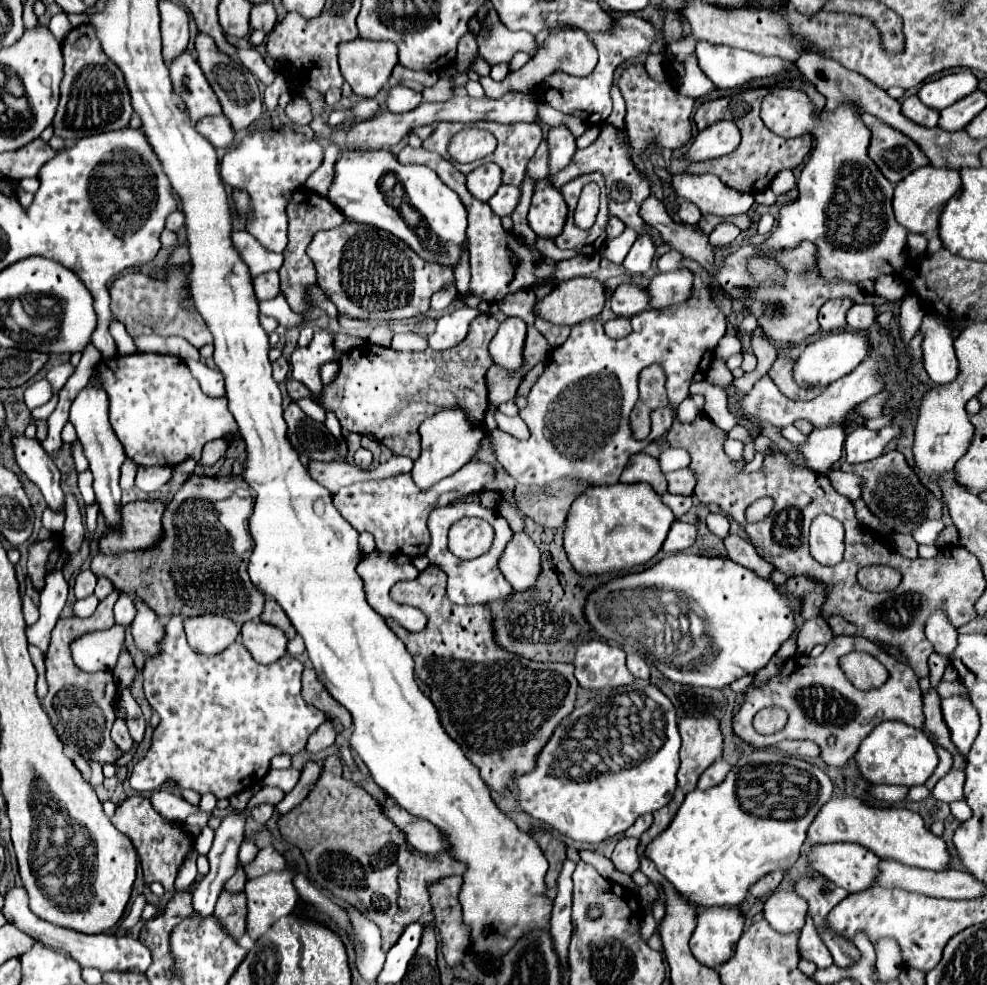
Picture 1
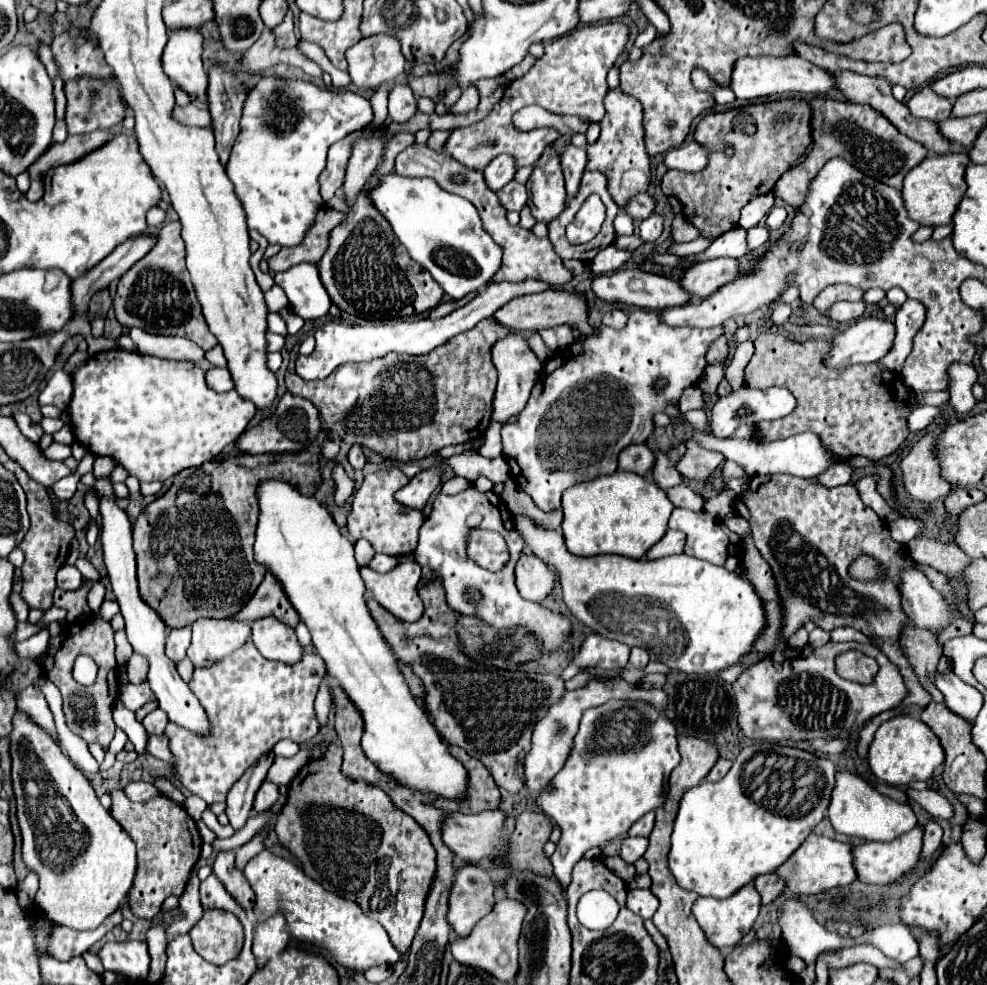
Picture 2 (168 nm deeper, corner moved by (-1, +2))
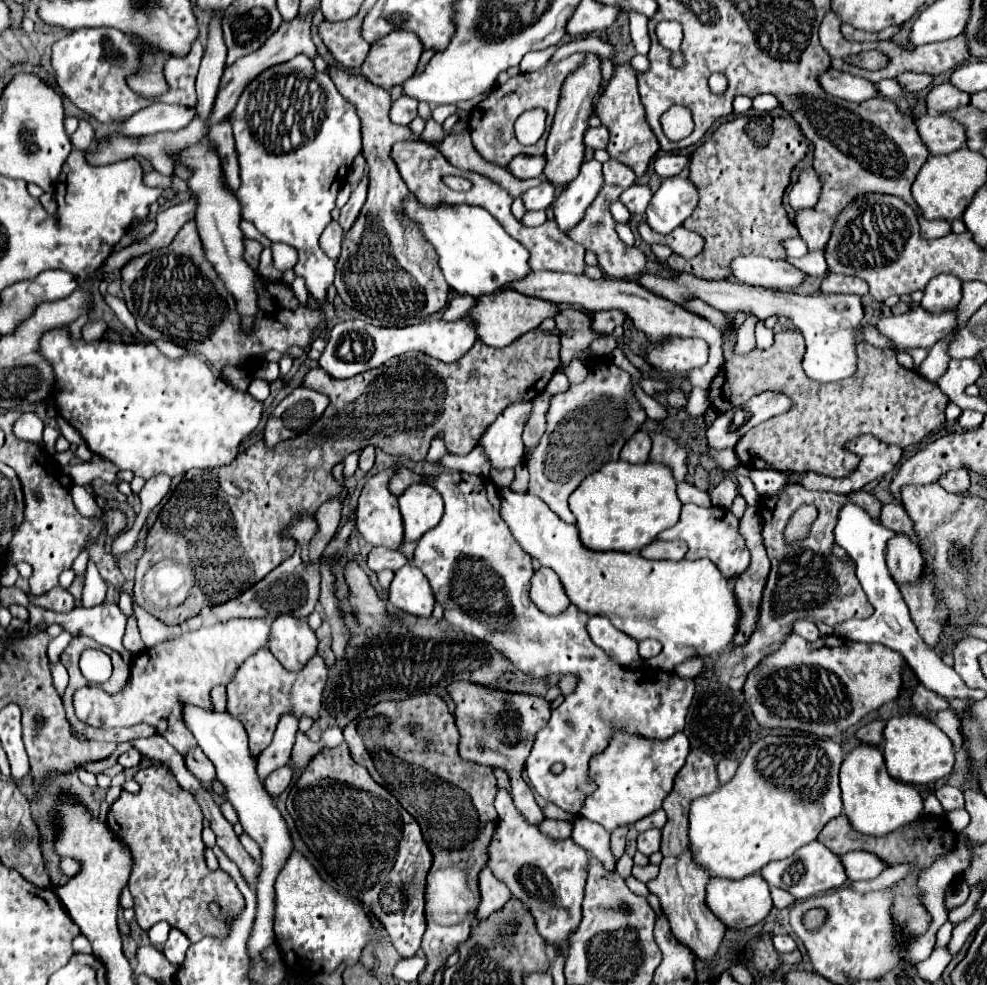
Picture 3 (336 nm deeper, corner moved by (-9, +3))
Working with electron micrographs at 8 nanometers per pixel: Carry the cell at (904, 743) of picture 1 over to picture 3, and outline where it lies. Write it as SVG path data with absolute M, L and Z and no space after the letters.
M902 714L888 720L884 730L884 760L888 774L900 782L924 786L950 774L954 766L954 748L950 750L950 738L934 724L916 714Z

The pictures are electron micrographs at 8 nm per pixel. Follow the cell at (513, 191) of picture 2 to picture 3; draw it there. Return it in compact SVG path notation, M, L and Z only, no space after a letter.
M542 182L540 186L530 188L528 192L522 194L526 210L546 210L552 206L554 198L556 198L556 190L554 186L550 186L550 182Z

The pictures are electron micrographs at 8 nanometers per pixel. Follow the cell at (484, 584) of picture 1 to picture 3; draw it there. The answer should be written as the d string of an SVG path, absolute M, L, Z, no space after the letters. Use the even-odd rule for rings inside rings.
M444 470L434 478L432 488L436 488L436 492L444 498L444 516L440 524L426 532L418 542L414 550L414 566L428 578L436 602L440 602L444 608L444 618L454 628L462 630L468 636L474 636L482 644L500 652L524 674L540 678L552 674L574 674L578 678L574 692L564 698L556 712L552 712L548 726L536 734L534 746L526 760L526 772L530 778L530 786L544 800L558 804L570 814L580 814L586 796L594 792L594 782L588 774L590 758L602 754L616 732L640 734L650 740L666 740L676 732L682 732L686 724L686 712L694 700L694 680L682 678L676 672L666 672L658 668L654 670L650 666L644 666L644 670L634 670L614 664L614 660L610 660L610 656L606 656L602 648L590 642L590 636L586 632L588 614L578 610L574 604L570 604L568 610L560 614L560 618L540 612L528 594L530 578L534 574L532 560L526 552L522 552L522 548L518 548L518 542L512 538L510 530L500 518L498 490L486 478L466 472ZM554 762L564 764L564 772L558 776L550 772L550 766Z

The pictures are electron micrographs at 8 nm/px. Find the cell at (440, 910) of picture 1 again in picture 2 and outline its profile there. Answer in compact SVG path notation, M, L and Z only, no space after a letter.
M480 867L458 869L450 889L450 909L446 915L456 937L466 937L466 933L472 933L474 925L490 913L492 907L494 883L490 875Z

